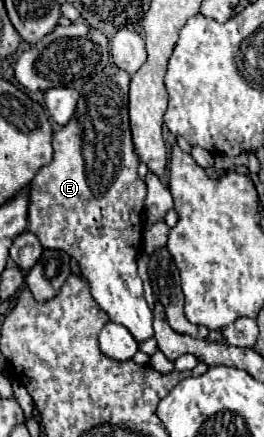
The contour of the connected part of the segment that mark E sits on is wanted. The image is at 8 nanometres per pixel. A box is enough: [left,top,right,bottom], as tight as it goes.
[29,66,153,344]

